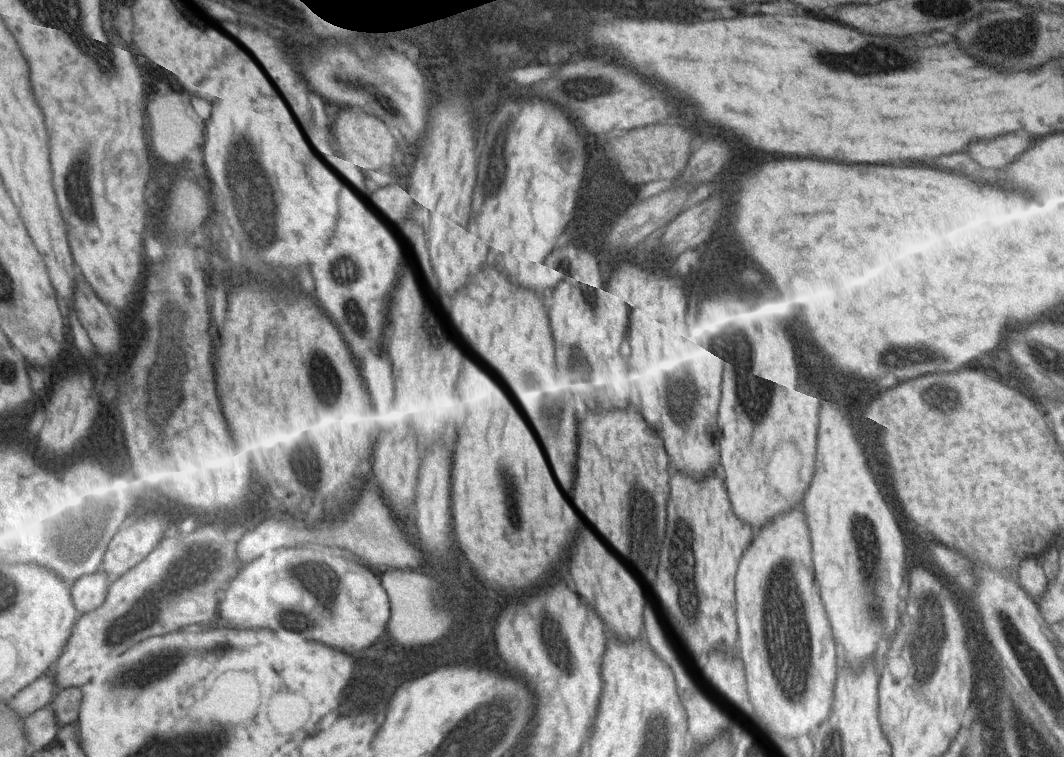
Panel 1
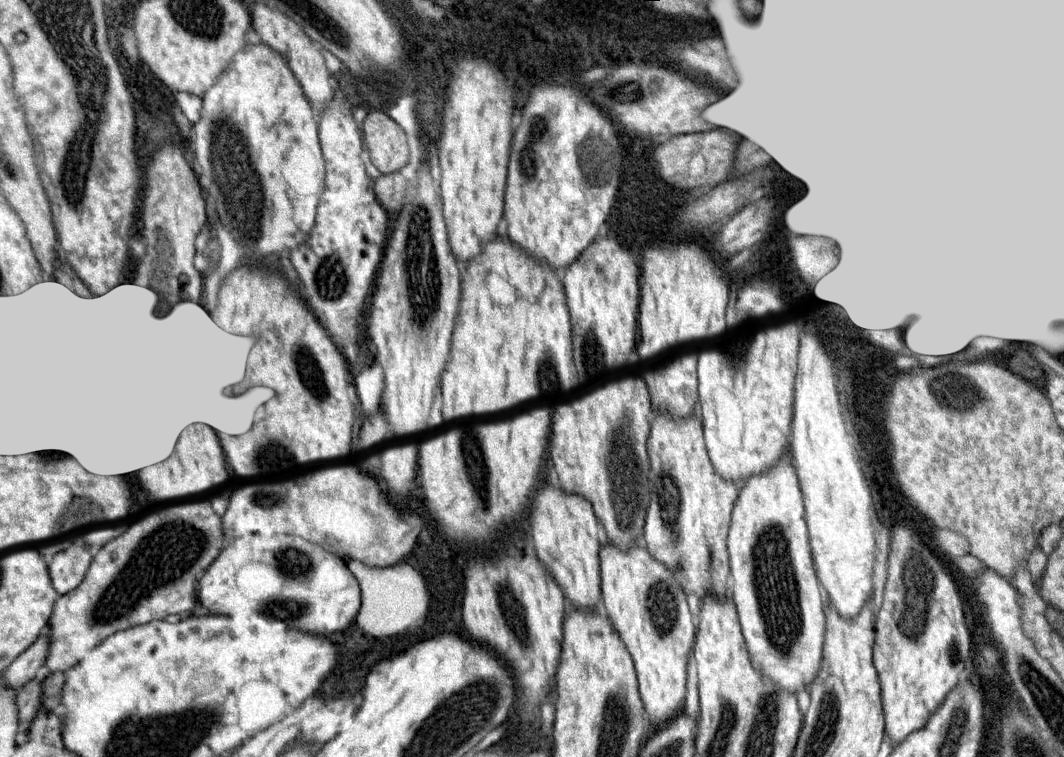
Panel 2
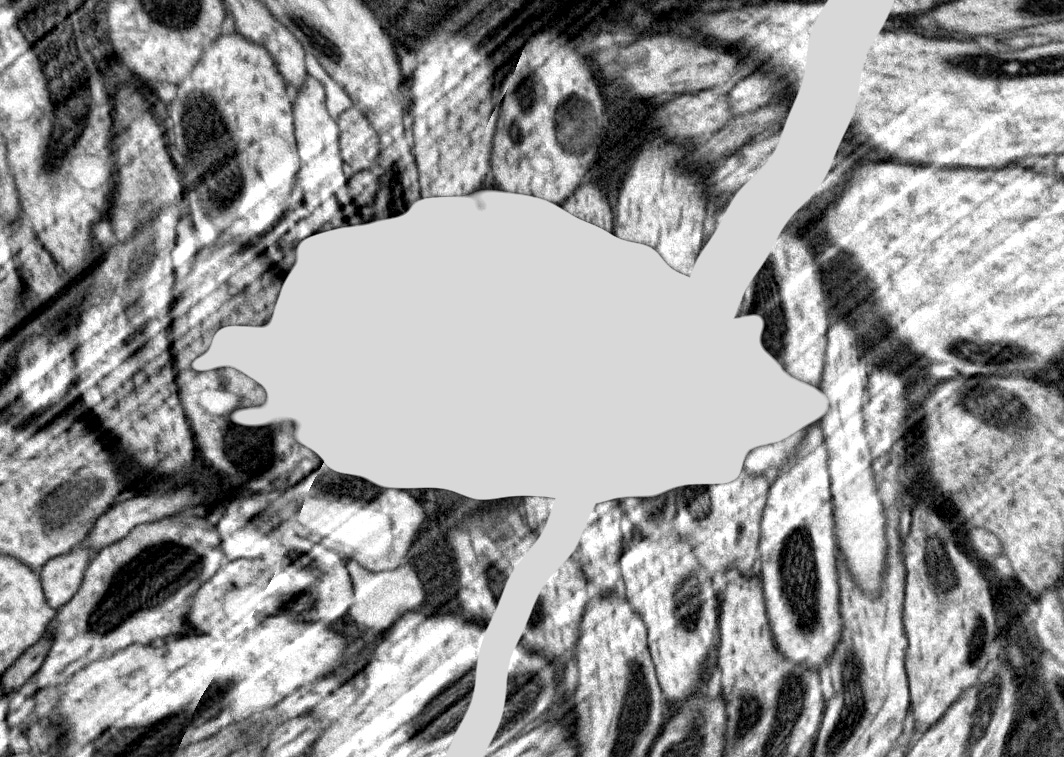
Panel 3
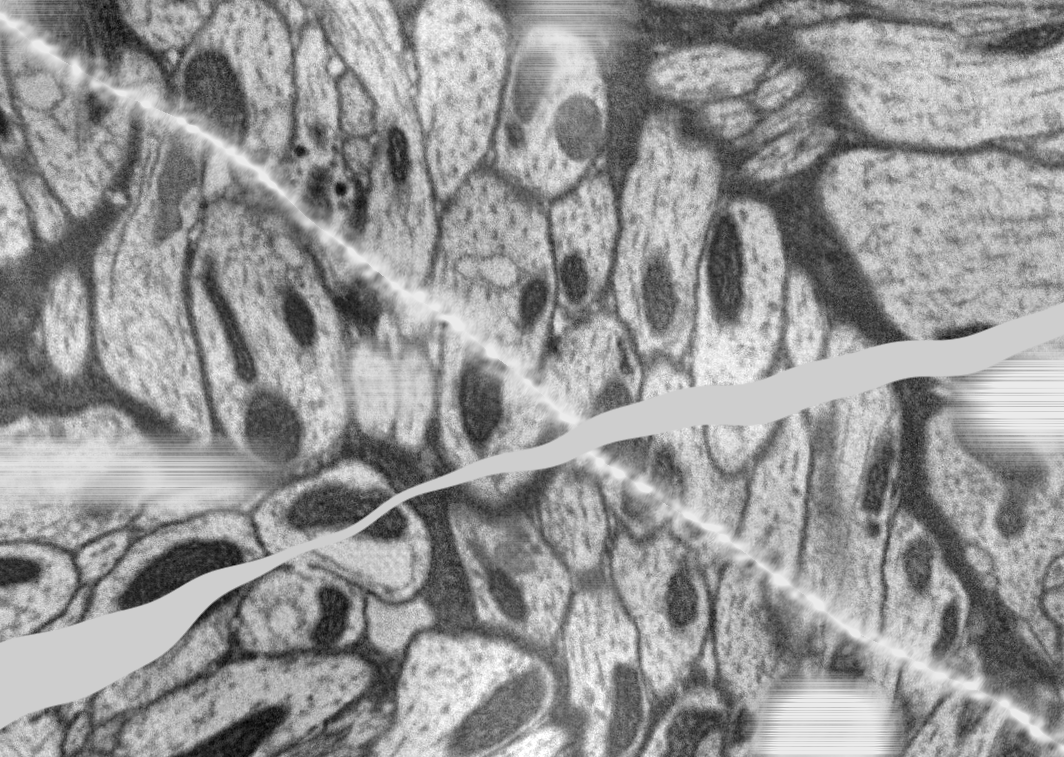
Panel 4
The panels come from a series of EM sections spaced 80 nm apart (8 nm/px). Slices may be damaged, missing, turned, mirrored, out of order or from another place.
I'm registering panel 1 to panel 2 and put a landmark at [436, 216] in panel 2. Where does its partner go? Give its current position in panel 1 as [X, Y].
[423, 230]

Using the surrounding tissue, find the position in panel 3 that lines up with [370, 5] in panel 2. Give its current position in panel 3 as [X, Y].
[348, 6]

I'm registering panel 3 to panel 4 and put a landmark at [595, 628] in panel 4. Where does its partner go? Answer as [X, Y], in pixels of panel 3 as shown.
[604, 611]

